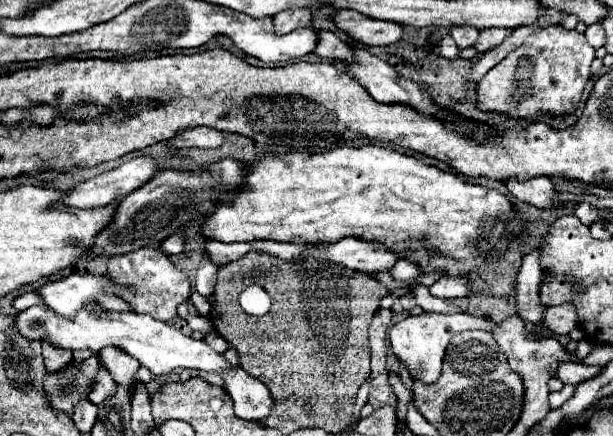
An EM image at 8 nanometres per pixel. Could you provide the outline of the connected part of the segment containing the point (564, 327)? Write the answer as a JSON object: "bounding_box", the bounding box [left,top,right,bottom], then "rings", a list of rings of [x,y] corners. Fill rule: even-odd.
{"bounding_box":[540,304,578,334],"rings":[[[566,304],[564,306],[554,306],[554,308],[546,310],[540,324],[554,334],[568,334],[572,328],[578,326],[576,310],[574,310],[574,306],[566,306]]]}

